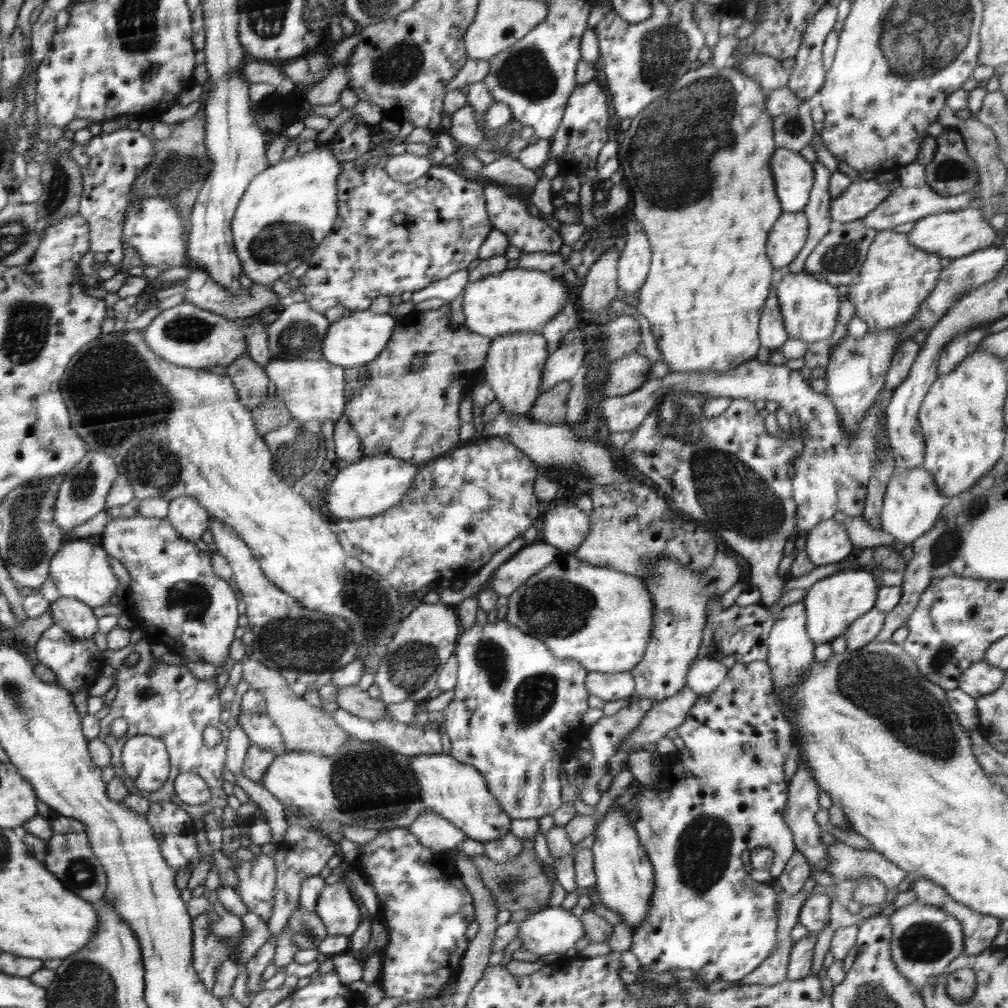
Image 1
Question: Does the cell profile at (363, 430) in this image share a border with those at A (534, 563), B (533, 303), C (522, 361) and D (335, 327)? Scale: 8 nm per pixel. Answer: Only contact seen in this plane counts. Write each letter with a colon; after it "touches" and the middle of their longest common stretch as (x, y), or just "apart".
A: apart
B: touches (476, 332)
C: touches (486, 354)
D: touches (379, 353)

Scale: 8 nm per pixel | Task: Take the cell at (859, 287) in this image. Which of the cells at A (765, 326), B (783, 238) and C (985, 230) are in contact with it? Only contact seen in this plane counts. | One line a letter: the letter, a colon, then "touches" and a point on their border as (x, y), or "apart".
A: apart
B: apart
C: touches (920, 247)

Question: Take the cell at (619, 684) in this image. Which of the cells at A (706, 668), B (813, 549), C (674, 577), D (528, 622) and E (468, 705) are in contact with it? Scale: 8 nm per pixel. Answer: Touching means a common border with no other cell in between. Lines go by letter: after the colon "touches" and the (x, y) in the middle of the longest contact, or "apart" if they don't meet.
A: apart
B: apart
C: touches (633, 680)
D: touches (608, 672)
E: touches (585, 684)

